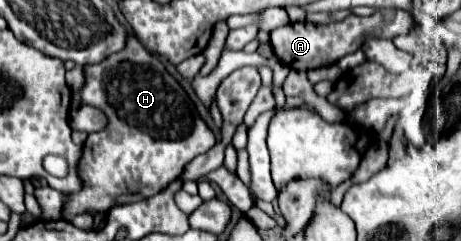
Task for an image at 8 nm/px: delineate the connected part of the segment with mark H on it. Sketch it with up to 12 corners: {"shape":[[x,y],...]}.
{"shape":[[133,33],[85,65],[101,109],[65,221],[137,203],[215,145]]}

